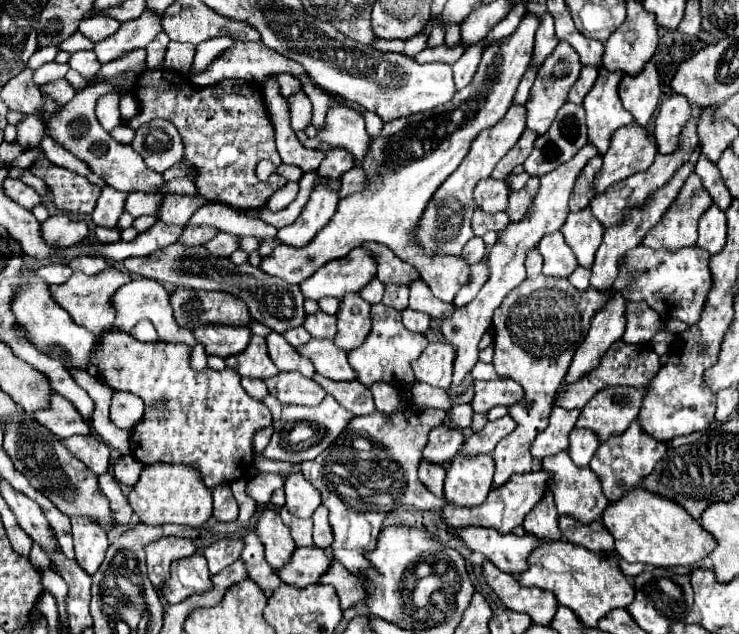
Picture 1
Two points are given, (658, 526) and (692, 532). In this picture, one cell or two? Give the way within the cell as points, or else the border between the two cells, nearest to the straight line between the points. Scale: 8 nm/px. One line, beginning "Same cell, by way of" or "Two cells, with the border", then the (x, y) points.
Same cell, by way of (679, 533), (690, 529)

